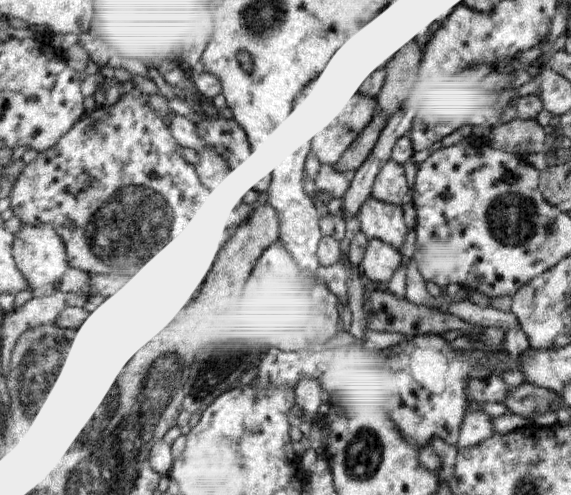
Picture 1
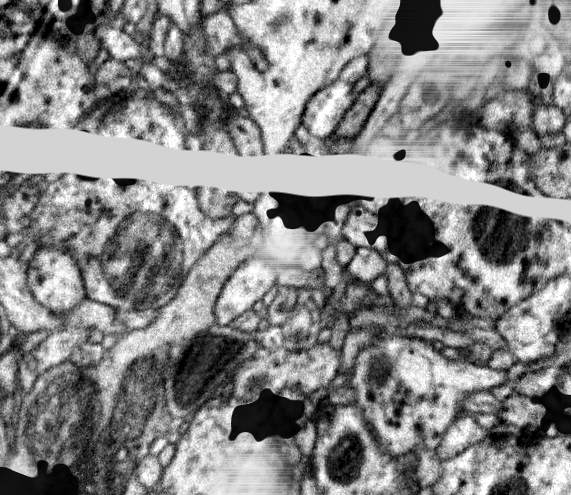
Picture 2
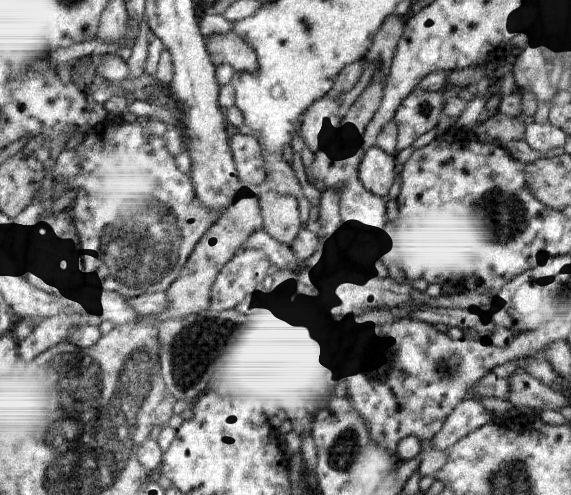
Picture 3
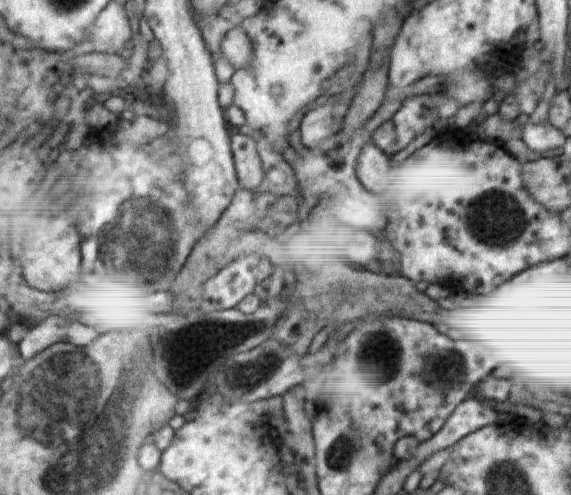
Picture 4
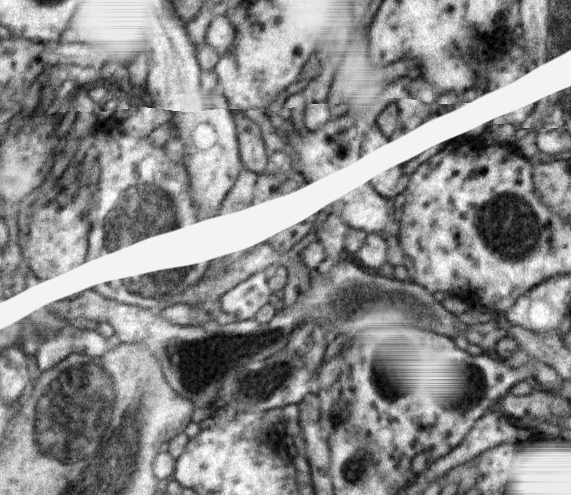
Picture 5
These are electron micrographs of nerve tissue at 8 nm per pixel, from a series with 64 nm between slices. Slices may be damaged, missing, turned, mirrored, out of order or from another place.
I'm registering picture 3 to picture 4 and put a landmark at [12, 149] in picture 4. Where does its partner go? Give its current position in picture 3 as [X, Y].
[12, 149]

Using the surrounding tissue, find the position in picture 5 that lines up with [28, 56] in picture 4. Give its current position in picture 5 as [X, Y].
[12, 46]

